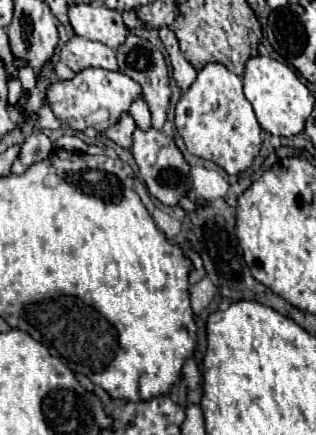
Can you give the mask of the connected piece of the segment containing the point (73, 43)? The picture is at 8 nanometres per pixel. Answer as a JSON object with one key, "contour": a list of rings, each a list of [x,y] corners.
{"contour":[[[70,37],[60,49],[60,61],[72,71],[82,71],[86,67],[102,67],[108,71],[118,71],[116,55],[110,47],[98,41],[88,41],[84,37]]]}

